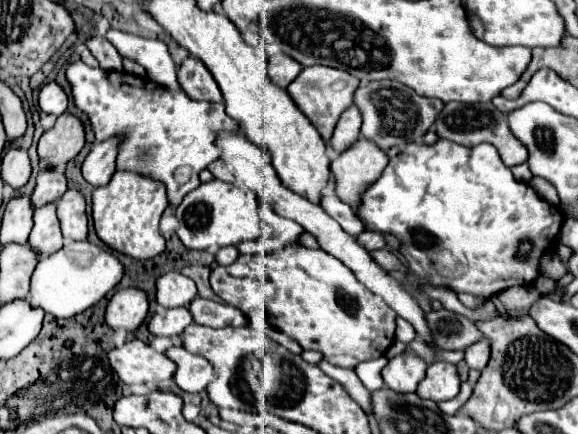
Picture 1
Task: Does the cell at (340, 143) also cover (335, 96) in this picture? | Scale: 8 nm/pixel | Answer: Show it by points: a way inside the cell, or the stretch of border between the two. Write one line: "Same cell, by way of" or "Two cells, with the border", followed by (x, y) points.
Two cells, with the border (328, 144), (331, 141), (340, 117), (354, 103)

